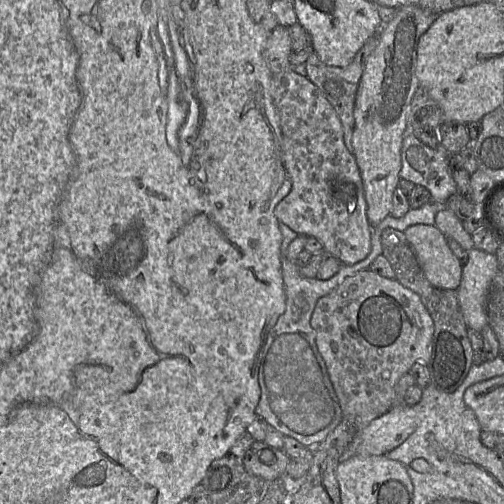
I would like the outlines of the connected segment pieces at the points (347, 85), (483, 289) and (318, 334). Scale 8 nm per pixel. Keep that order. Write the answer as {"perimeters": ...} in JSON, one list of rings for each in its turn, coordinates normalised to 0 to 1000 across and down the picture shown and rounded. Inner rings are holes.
{"perimeters":[[[[750,69],[736,73],[726,87],[708,103],[700,121],[687,133],[665,133],[643,127],[627,105],[619,103],[607,119],[609,155],[635,179],[641,190],[661,210],[681,252],[681,276],[687,294],[702,304],[698,268],[704,252],[702,210],[706,185],[728,117],[750,87]]],[[[944,492],[927,500],[929,518],[917,530],[907,589],[927,651],[954,659],[968,643],[966,581],[990,538],[990,522],[982,504]]],[[[734,534],[687,550],[653,583],[637,589],[625,605],[615,643],[681,829],[704,831],[708,859],[782,806],[790,754],[825,718],[851,724],[857,704],[861,639],[831,585],[796,565],[788,554],[758,550]]]]}

